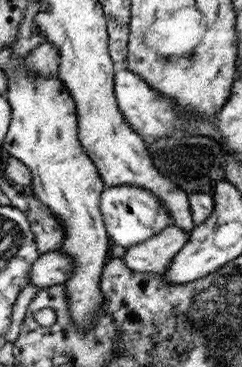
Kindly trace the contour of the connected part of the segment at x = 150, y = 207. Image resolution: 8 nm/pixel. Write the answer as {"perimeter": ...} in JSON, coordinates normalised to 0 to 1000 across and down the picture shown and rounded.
{"perimeter":[[[483,504],[434,512],[417,531],[413,572],[426,578],[434,616],[446,616],[450,649],[467,649],[475,668],[492,670],[574,665],[698,616],[698,572],[624,518],[583,507]]]}

